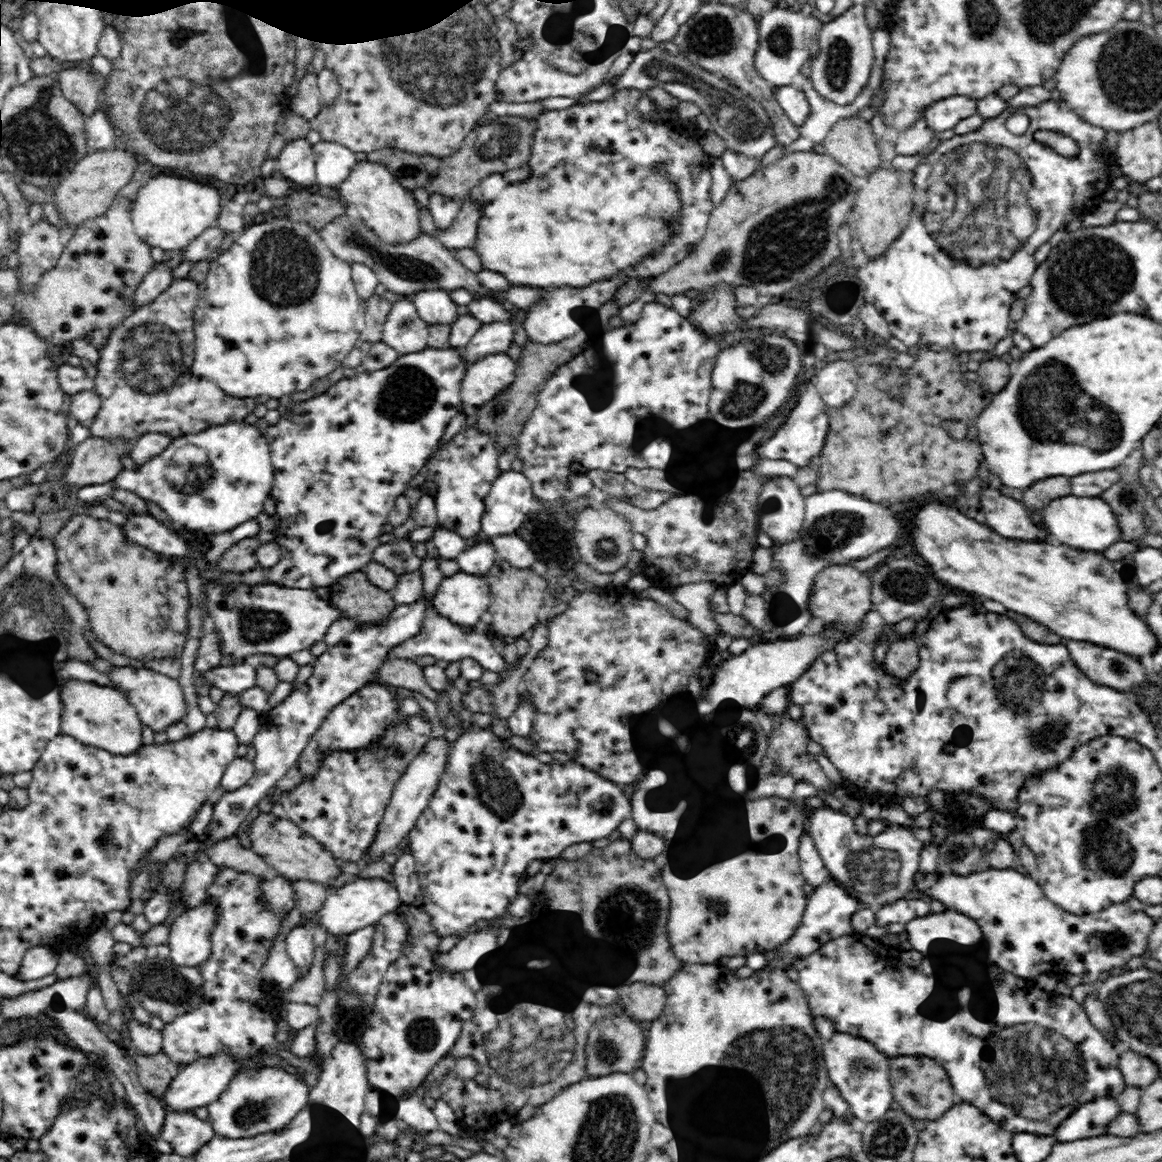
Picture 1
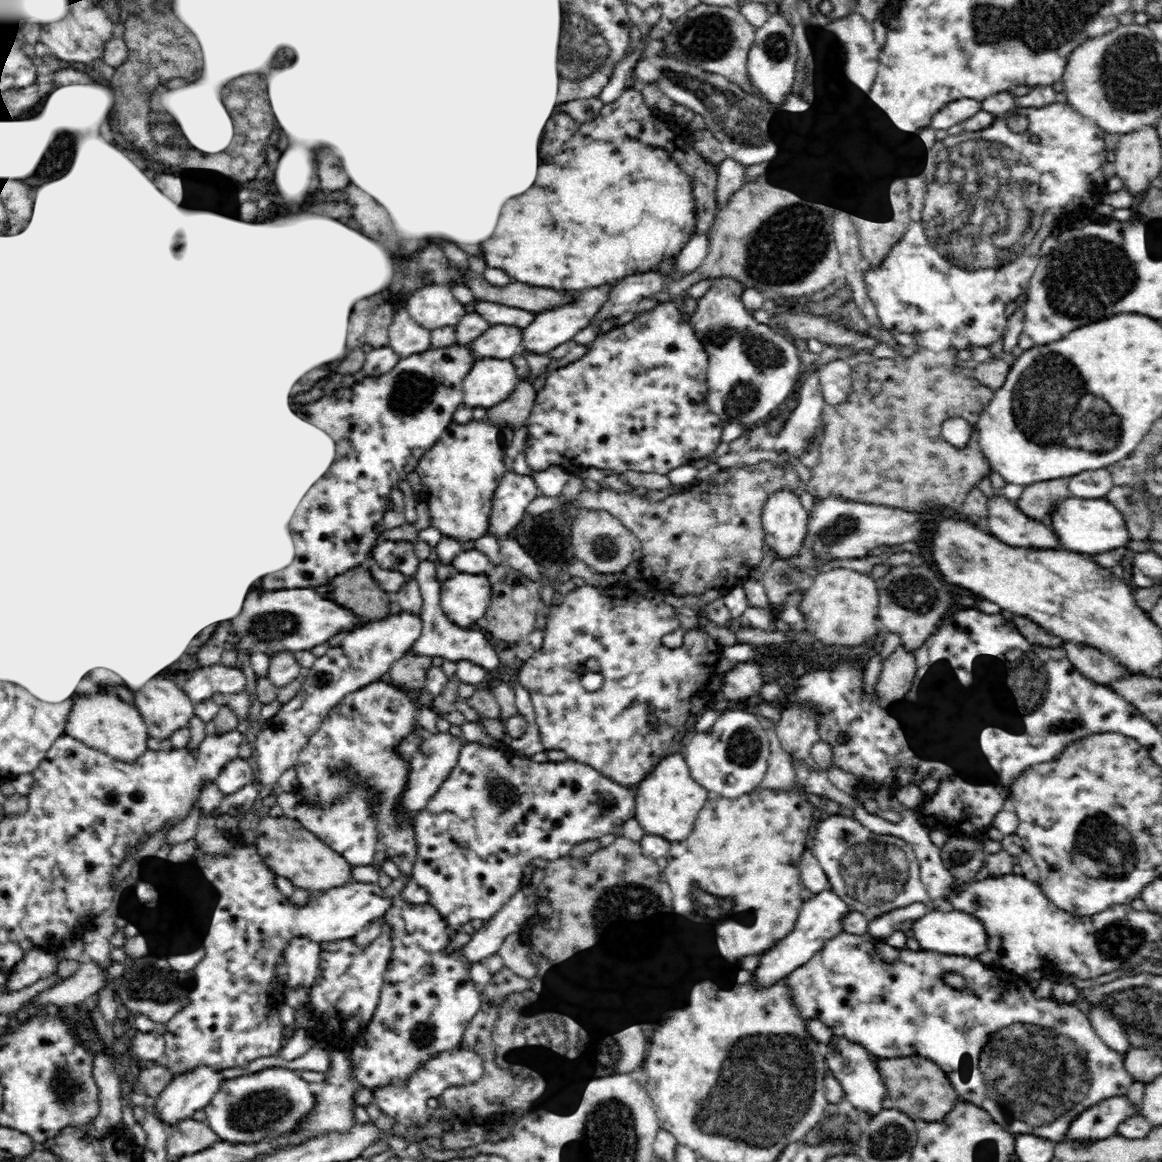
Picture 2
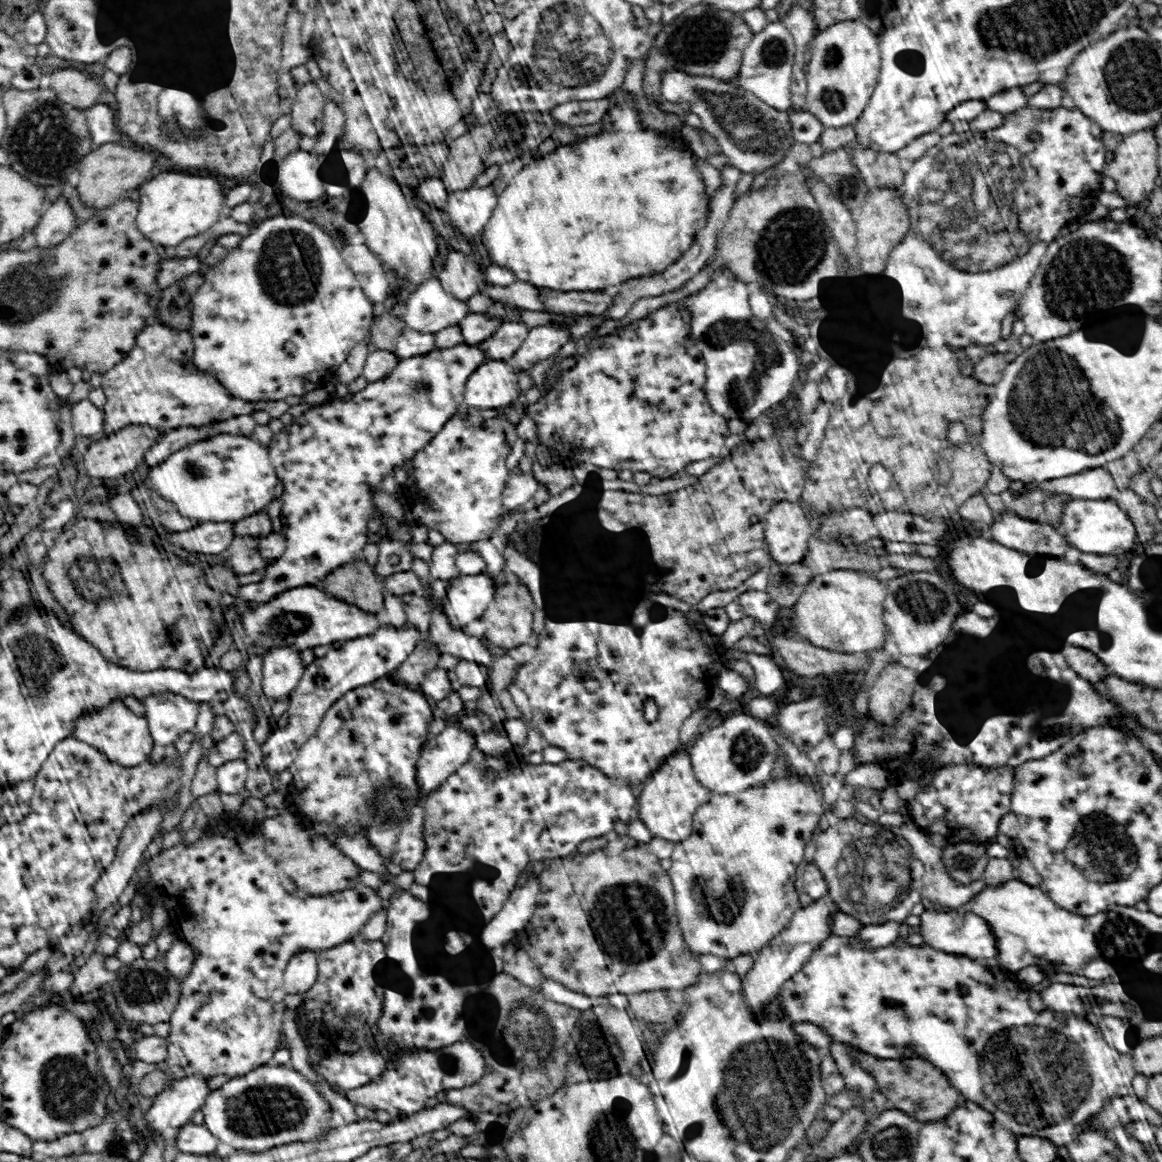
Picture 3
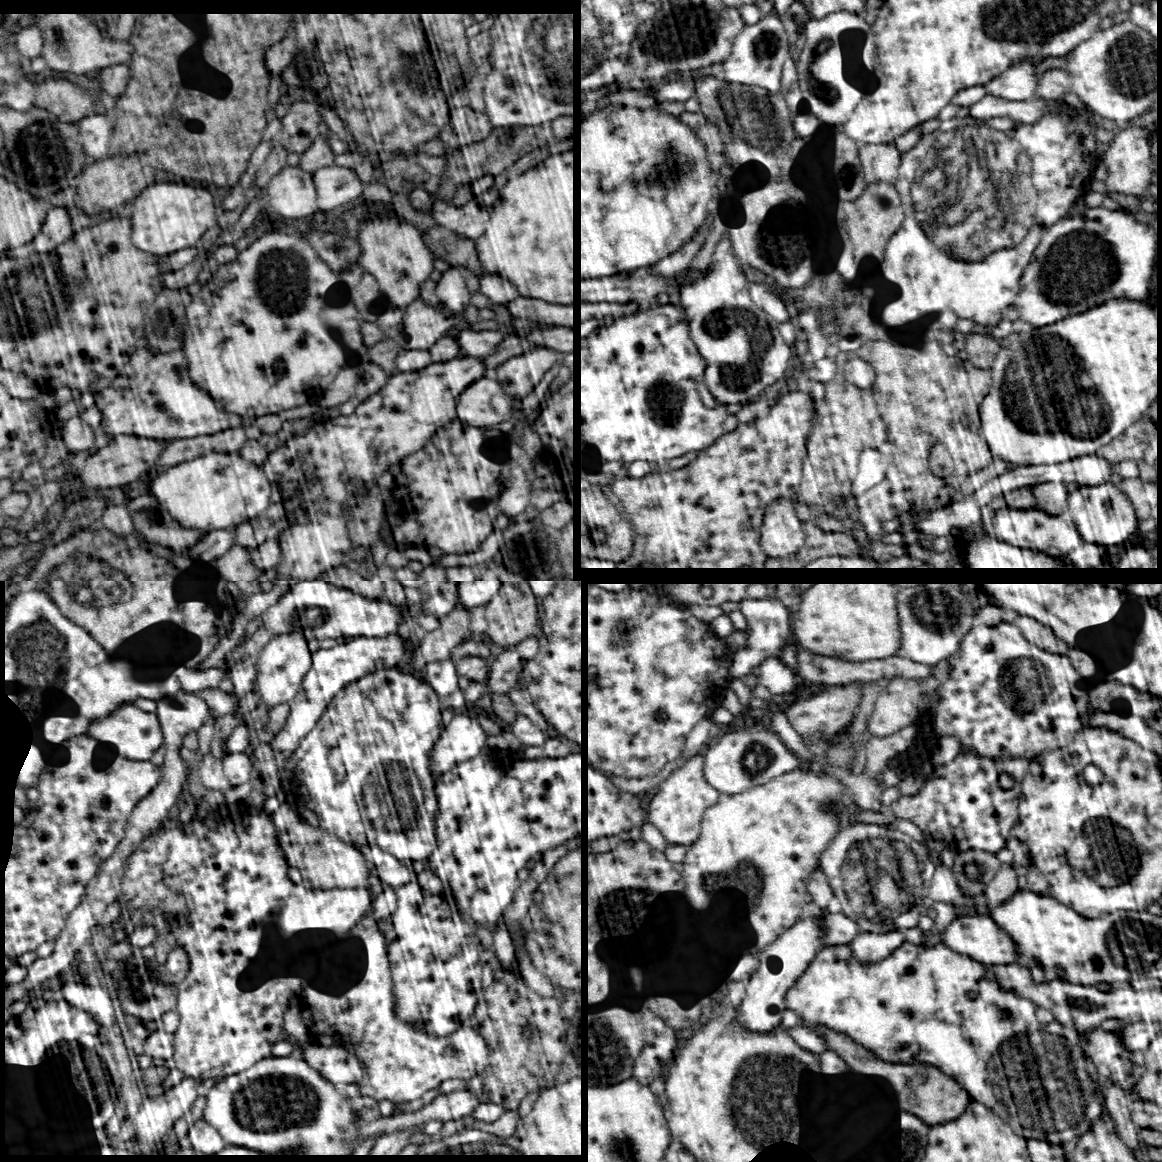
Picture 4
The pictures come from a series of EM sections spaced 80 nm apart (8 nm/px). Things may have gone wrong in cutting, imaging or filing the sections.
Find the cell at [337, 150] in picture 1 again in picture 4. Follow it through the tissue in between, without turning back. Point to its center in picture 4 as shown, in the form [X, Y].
[333, 187]

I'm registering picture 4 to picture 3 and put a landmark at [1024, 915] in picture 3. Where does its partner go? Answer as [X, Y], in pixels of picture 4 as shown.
[1031, 918]

